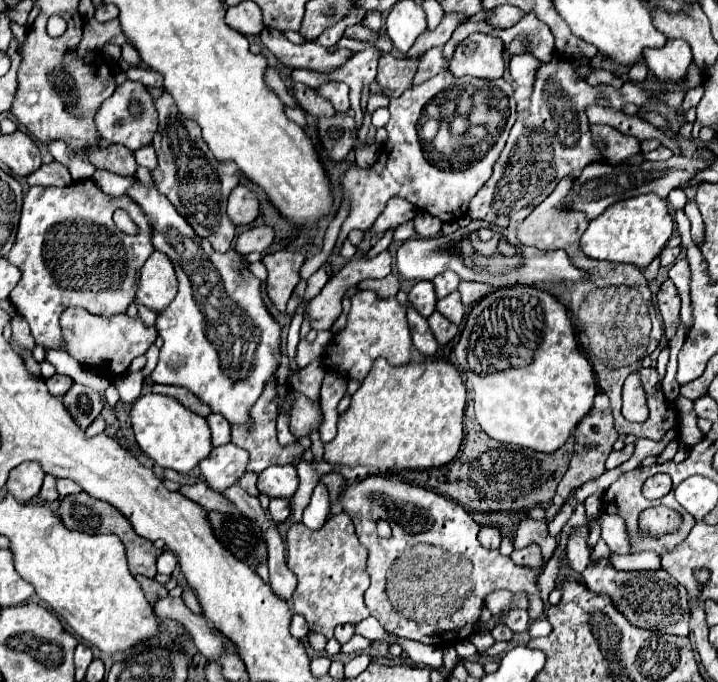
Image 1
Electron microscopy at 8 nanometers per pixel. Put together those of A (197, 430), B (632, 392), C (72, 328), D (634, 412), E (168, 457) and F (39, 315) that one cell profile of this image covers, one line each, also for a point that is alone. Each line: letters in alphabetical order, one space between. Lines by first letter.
A E
B D
C
F

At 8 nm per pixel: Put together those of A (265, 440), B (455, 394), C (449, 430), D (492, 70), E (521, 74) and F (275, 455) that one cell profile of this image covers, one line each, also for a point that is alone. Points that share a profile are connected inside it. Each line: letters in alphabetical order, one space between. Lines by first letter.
A F
B C
D
E

